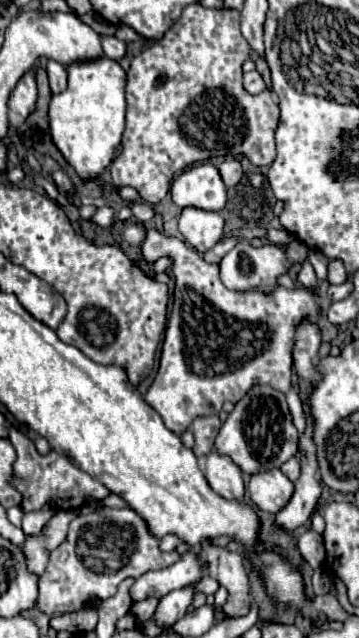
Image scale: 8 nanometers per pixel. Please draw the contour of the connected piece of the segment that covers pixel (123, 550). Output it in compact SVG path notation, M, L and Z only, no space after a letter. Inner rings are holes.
M100 508L96 512L90 512L90 514L80 514L70 522L70 530L68 530L66 540L56 550L50 552L46 572L40 578L38 608L48 616L60 616L66 612L76 612L92 596L98 596L102 600L114 596L118 590L118 584L124 578L128 578L128 576L140 578L152 566L170 566L178 560L180 560L178 552L162 552L158 548L158 538L148 532L146 522L136 512L132 512L130 508L120 508L120 510L118 508Z

